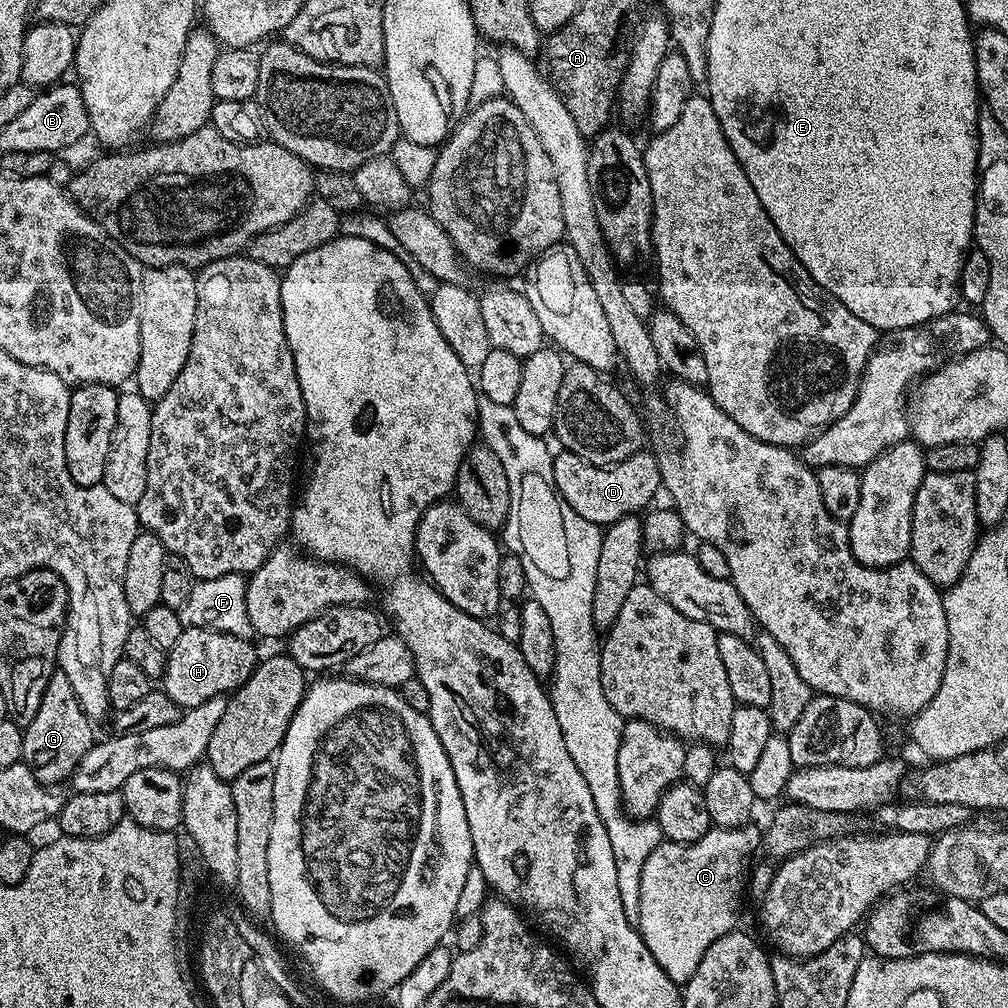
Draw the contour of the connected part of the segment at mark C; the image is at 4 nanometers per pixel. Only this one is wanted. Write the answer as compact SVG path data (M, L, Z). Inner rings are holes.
M749 822L746 824L743 824L741 828L718 828L718 827L711 827L708 829L708 832L703 836L702 838L698 838L698 842L694 842L693 844L669 844L667 842L661 842L659 846L655 848L655 850L650 854L650 858L646 858L646 862L642 866L642 874L640 875L640 897L638 898L638 910L640 911L640 919L638 921L638 931L640 934L640 937L643 938L643 940L646 942L646 946L650 950L650 954L654 956L654 962L662 968L664 971L665 977L667 979L671 980L673 985L676 986L683 986L688 983L688 979L694 974L694 970L698 970L698 962L702 962L702 958L706 954L706 950L710 950L710 946L714 942L718 942L718 938L722 938L726 935L727 932L733 931L737 927L736 924L736 899L740 896L740 879L744 876L744 871L748 868L748 859L751 858L752 855L755 854L756 848L757 852L758 849L761 847L762 844L762 832L761 829L758 827L755 828L755 823Z

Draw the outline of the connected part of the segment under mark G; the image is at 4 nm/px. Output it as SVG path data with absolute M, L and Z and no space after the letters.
M59 670L53 671L49 684L42 694L38 712L29 719L24 728L24 759L38 782L45 786L63 785L71 781L75 768L94 743L92 737L93 721L84 714L78 702L78 694L74 694L74 686L70 686L70 678Z

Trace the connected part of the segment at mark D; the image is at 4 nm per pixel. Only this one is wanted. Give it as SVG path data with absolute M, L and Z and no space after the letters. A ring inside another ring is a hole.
M560 450L555 453L552 469L554 478L551 483L559 499L564 500L570 506L570 510L574 510L574 514L586 518L586 522L594 522L601 526L612 524L626 515L635 516L643 513L653 503L651 500L662 492L658 462L655 455L648 450L638 451L638 458L631 456L630 462L623 460L622 468L618 467L618 470L616 464L614 470L609 470L603 464L591 464L578 458L578 454Z

